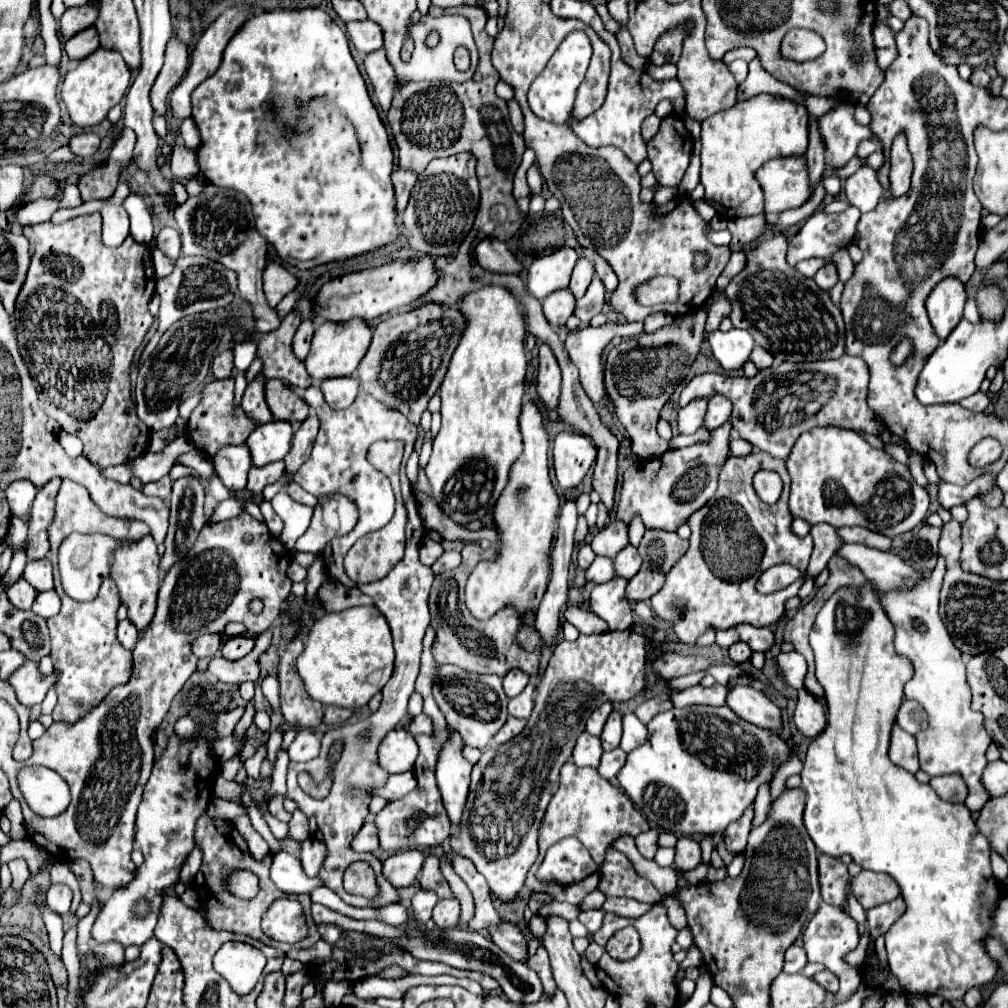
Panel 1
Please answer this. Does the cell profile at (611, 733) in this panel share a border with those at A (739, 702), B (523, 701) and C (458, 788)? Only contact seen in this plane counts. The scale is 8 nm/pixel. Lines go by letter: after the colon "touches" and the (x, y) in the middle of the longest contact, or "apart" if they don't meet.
A: apart
B: apart
C: apart

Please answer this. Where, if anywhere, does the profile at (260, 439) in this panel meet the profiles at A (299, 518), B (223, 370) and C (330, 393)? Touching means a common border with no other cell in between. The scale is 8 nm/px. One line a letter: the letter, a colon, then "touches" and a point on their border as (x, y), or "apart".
A: apart
B: apart
C: apart

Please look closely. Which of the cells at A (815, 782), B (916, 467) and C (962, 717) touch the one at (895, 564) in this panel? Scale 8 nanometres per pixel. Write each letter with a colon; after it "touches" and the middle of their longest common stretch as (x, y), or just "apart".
A: touches (873, 586)
B: apart
C: touches (904, 588)

